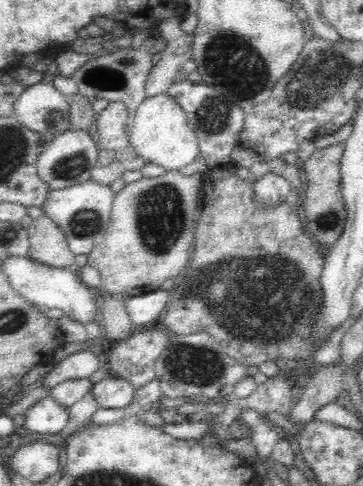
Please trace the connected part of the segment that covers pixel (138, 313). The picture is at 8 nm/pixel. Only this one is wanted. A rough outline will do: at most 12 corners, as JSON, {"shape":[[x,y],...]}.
{"shape":[[156,289],[125,298],[132,326],[158,322],[171,296]]}

